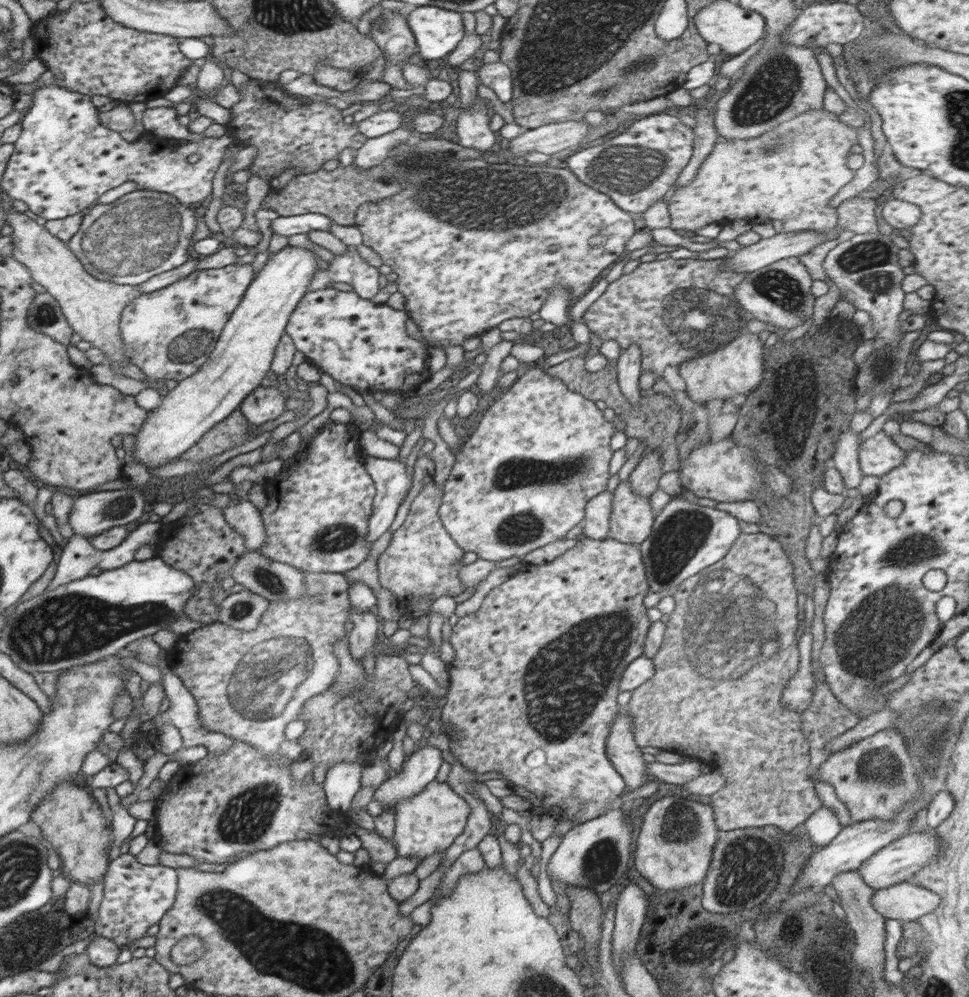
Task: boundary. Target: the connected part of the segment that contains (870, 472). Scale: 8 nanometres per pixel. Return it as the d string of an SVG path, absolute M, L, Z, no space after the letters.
M885 431L874 432L859 446L859 465L863 476L884 476L901 466L908 451L898 447Z

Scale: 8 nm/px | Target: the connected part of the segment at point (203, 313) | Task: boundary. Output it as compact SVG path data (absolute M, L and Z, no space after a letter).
M232 264L224 268L196 270L187 278L170 284L167 288L141 294L122 312L121 335L125 344L125 354L148 376L147 381L168 380L170 384L194 376L206 362L218 338L225 332L230 316L244 301L245 293L254 281L253 265Z

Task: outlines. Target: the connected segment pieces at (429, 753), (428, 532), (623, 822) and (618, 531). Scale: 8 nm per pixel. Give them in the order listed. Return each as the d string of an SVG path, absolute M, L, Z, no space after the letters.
M425 743L419 745L404 762L402 772L377 787L373 800L378 801L384 810L393 810L400 801L418 795L434 781L443 762L442 751L438 748Z
M434 481L427 484L414 497L404 523L393 533L390 544L377 560L380 584L396 595L396 602L406 618L410 618L410 607L420 596L430 595L436 600L444 594L453 597L466 590L457 575L462 567L459 559L465 552L448 535L440 520L438 511L442 497L442 487L436 487Z
M609 809L602 816L572 827L562 837L560 845L547 864L550 878L559 886L574 886L592 889L599 895L607 894L623 876L630 862L632 822L628 814L620 809Z
M619 481L613 492L609 537L620 543L640 544L648 541L655 515L649 497L636 494L627 481Z

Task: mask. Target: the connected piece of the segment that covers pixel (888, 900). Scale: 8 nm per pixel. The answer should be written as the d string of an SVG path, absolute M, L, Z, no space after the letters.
M902 882L876 890L871 903L886 919L914 921L938 908L941 896L918 885Z

